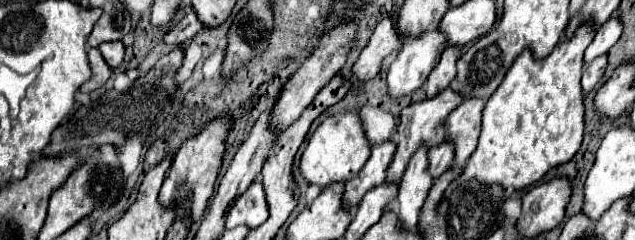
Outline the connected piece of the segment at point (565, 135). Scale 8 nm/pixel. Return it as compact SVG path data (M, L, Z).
M578 26L570 40L560 40L542 60L534 58L528 48L518 54L494 96L486 100L480 142L460 180L476 178L484 184L502 184L504 190L522 190L542 180L556 164L574 158L584 132L584 94L580 86L584 50L594 34L594 28Z

